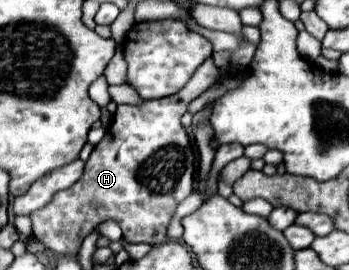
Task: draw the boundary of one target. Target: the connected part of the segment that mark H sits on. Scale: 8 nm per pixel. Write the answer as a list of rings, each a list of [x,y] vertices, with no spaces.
[[[208,57],[194,77],[174,95],[162,97],[162,99],[150,99],[142,101],[140,105],[118,105],[112,125],[110,125],[110,135],[106,133],[104,139],[94,147],[90,159],[86,161],[86,169],[82,177],[64,191],[58,191],[52,201],[34,211],[30,215],[34,223],[34,237],[48,247],[54,253],[74,253],[80,249],[80,243],[84,239],[84,227],[94,229],[100,223],[114,219],[124,233],[124,239],[128,243],[150,243],[150,245],[160,245],[166,241],[166,227],[178,207],[180,201],[184,201],[192,193],[192,177],[194,177],[194,149],[190,143],[190,137],[186,129],[180,123],[180,117],[188,111],[188,103],[202,95],[208,87],[212,87],[218,81],[220,73],[214,61]]]

